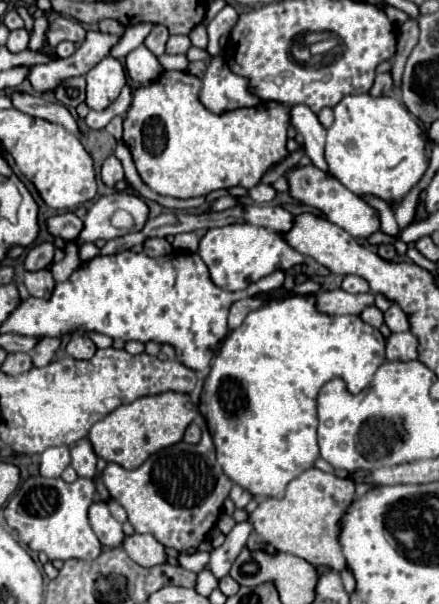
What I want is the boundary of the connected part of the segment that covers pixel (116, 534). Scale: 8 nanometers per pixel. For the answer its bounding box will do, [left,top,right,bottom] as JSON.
[88,501,126,549]

